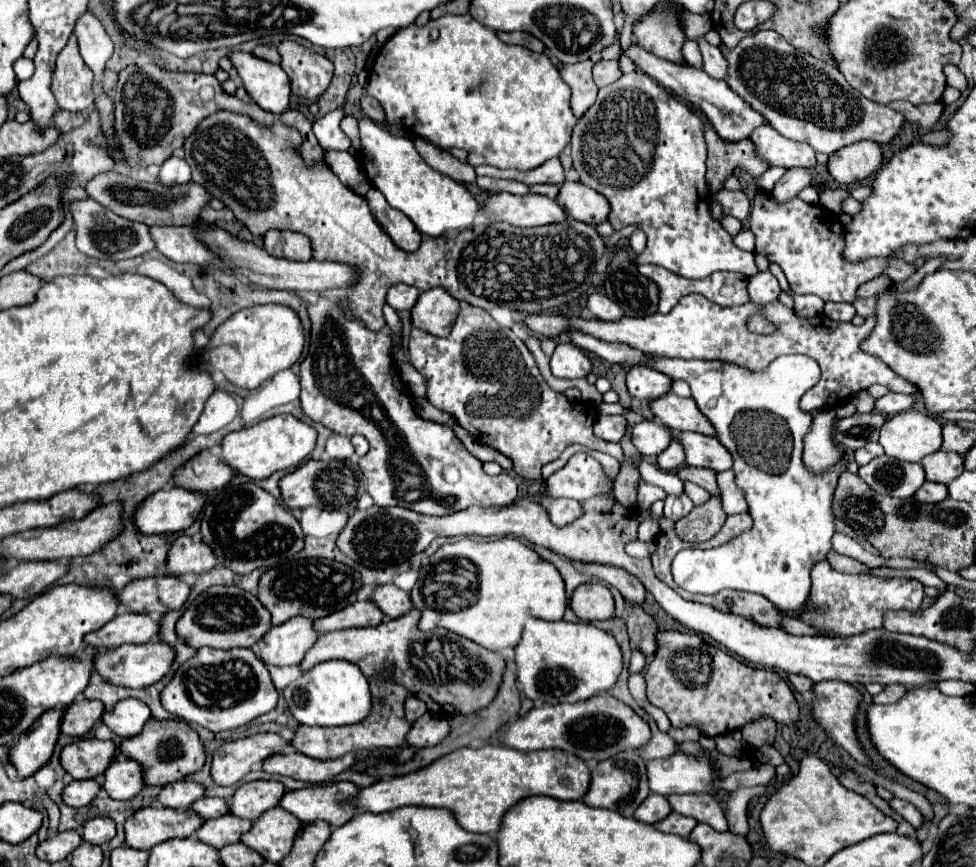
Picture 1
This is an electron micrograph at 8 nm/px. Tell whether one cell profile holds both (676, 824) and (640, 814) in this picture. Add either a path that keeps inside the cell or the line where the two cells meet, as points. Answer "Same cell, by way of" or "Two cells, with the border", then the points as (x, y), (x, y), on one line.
Two cells, with the border (654, 825), (660, 822), (660, 820), (666, 818), (666, 816), (668, 814), (671, 814), (673, 811)

